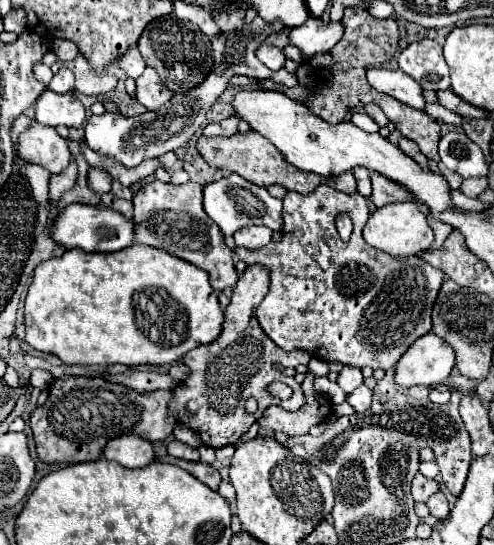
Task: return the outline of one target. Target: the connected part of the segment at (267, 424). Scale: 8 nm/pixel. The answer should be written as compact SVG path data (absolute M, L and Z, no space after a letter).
M311 372L303 380L303 394L305 394L305 406L301 406L301 410L287 412L281 406L269 406L263 412L259 426L275 432L283 432L287 436L299 436L299 434L307 434L313 426L321 424L331 412L331 402L327 400L327 396L315 392Z

